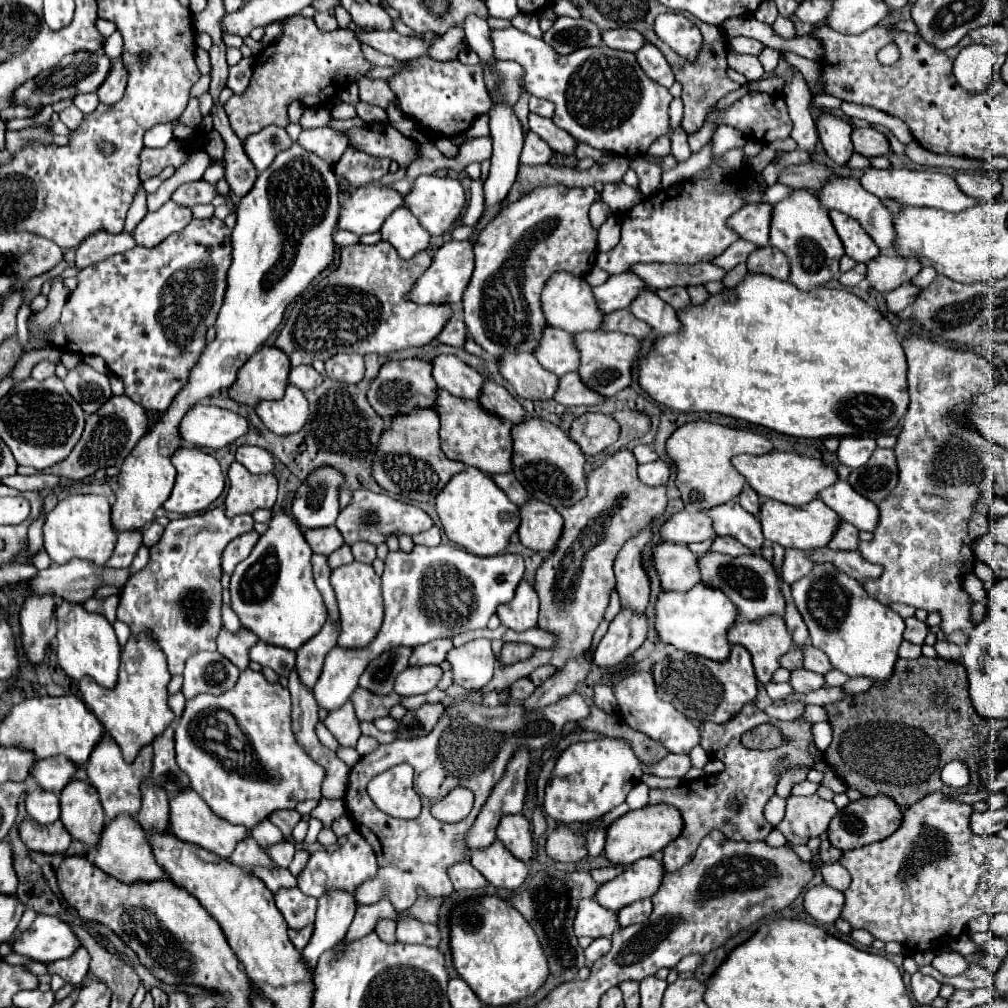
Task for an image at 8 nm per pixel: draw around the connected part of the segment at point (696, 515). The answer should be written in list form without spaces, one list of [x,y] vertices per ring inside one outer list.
[[[683,510],[673,514],[663,526],[661,536],[667,542],[677,544],[691,544],[691,542],[703,542],[709,538],[715,538],[713,520],[705,512],[691,512]]]

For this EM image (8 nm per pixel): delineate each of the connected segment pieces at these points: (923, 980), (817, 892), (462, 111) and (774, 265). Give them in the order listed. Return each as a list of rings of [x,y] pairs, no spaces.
[[[915,972],[911,976],[911,990],[919,1004],[931,1004],[937,998],[939,988],[941,988],[941,984],[929,976],[923,976],[919,972]]]
[[[825,884],[811,888],[805,894],[805,910],[821,924],[835,922],[845,904],[845,896],[839,890],[833,890]]]
[[[421,56],[403,62],[401,70],[387,78],[389,88],[397,96],[401,112],[411,118],[431,138],[453,138],[469,130],[477,116],[489,112],[489,94],[483,84],[483,68],[461,64],[457,58],[439,62]]]
[[[763,246],[749,254],[747,258],[749,272],[763,272],[777,280],[789,278],[789,260],[787,256],[775,246]]]

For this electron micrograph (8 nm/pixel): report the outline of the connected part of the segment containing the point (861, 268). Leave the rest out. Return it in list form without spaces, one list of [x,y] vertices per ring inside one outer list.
[[[857,264],[853,270],[843,272],[841,278],[839,278],[839,282],[843,286],[857,286],[863,278],[865,278],[865,264]]]

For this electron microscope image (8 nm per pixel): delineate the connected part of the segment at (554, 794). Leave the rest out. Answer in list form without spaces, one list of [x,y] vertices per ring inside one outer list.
[[[601,738],[571,744],[555,764],[551,782],[545,788],[543,810],[559,824],[591,822],[623,804],[629,790],[639,782],[641,774],[639,758],[625,740]]]

